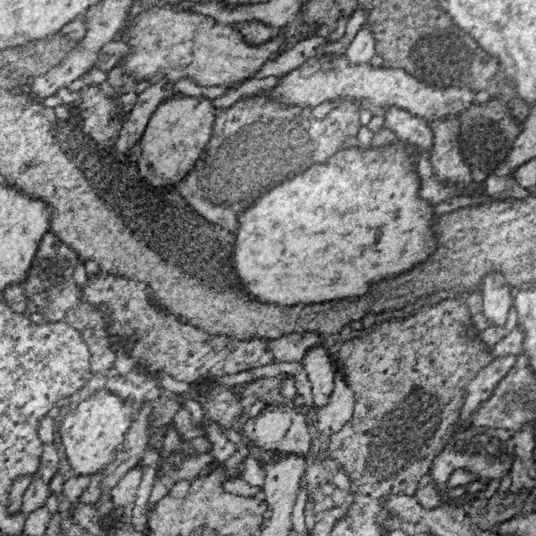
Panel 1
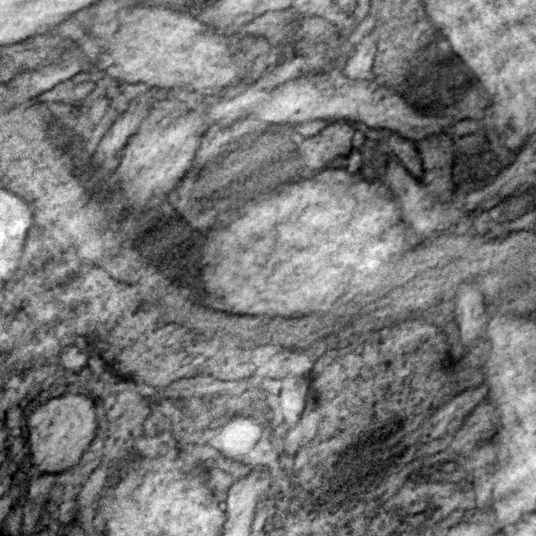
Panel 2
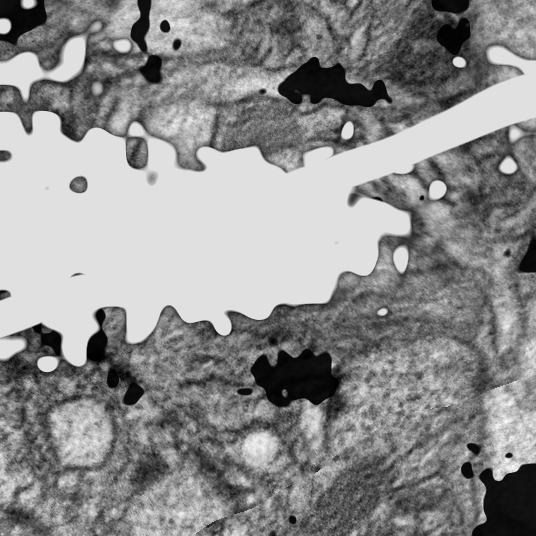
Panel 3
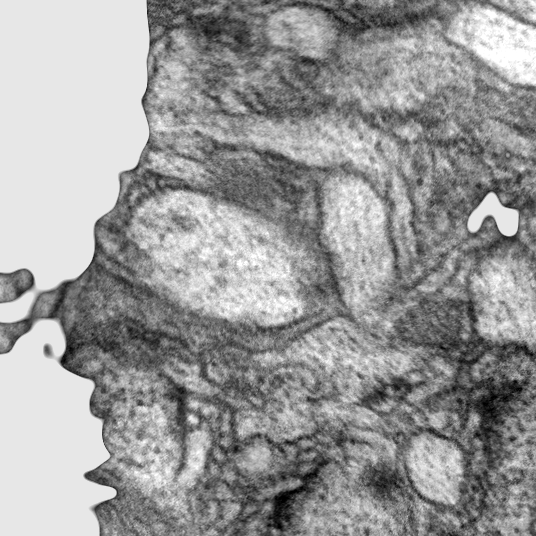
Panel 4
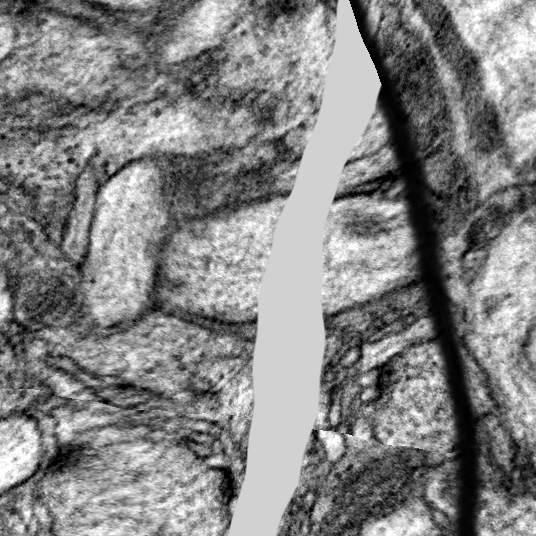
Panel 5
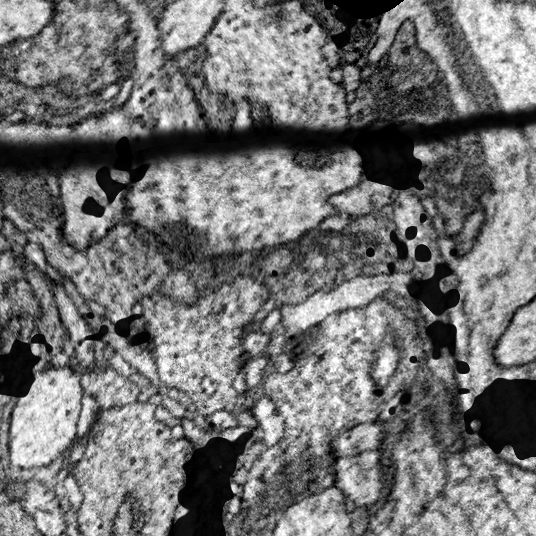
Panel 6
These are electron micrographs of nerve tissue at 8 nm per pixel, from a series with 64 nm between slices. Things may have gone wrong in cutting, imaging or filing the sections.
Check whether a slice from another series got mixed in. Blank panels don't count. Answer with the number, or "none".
none

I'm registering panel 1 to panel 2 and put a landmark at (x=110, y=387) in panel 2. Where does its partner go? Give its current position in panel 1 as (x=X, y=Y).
(x=138, y=385)

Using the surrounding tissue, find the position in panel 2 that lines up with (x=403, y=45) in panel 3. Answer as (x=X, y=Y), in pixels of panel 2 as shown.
(x=409, y=64)

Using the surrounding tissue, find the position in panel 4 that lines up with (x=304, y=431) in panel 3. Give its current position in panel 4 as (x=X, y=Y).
(x=206, y=452)

